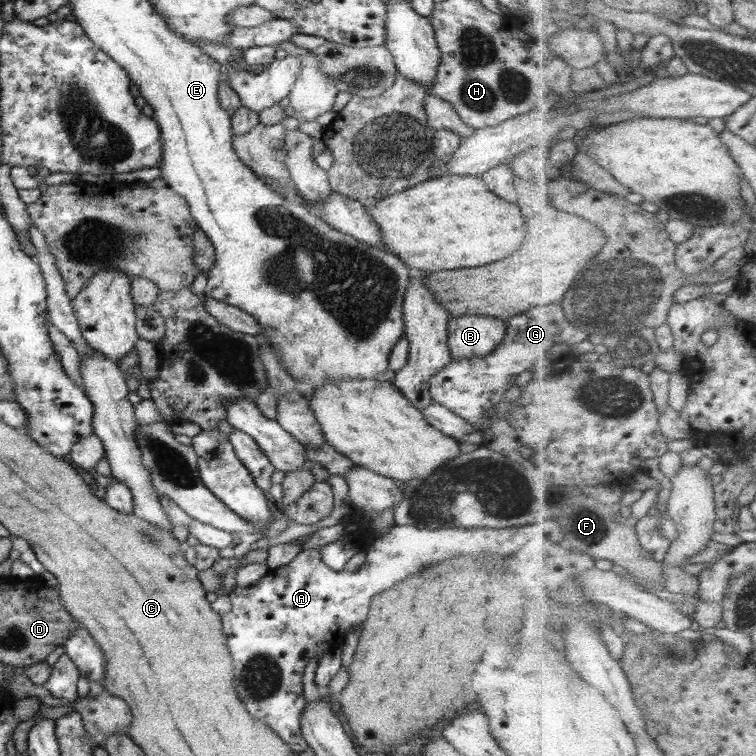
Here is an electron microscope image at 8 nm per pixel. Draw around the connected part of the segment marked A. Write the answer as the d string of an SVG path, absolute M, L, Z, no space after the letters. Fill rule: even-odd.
M556 518L548 522L541 519L538 524L522 528L428 530L394 524L365 550L364 565L357 572L332 571L322 562L320 547L304 548L294 560L269 570L256 584L236 585L228 594L232 608L220 616L234 662L238 698L254 718L266 722L294 752L304 752L309 748L300 726L307 702L302 688L304 669L311 658L319 659L326 651L336 649L350 626L366 618L374 592L390 588L396 580L404 580L418 568L452 556L452 552L494 552L506 556L520 549L521 543L534 538L546 540L546 536L553 543L566 543L566 530Z

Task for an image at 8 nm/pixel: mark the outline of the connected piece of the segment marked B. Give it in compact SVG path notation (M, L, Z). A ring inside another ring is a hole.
M475 314L451 317L447 339L452 359L490 354L502 342L506 328L505 319Z

